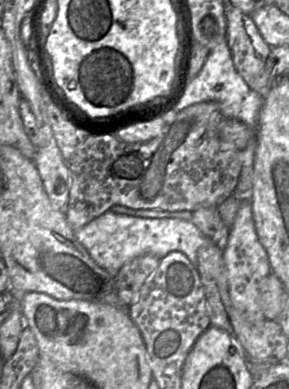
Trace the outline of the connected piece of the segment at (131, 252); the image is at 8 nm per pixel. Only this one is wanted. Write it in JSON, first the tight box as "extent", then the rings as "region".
{"extent":[75,210,212,277],"region":[[[109,210],[75,231],[79,243],[92,260],[115,277],[120,268],[133,258],[151,253],[160,258],[169,252],[178,251],[197,266],[197,252],[212,241],[191,220],[179,218],[142,218],[118,214]]]}

